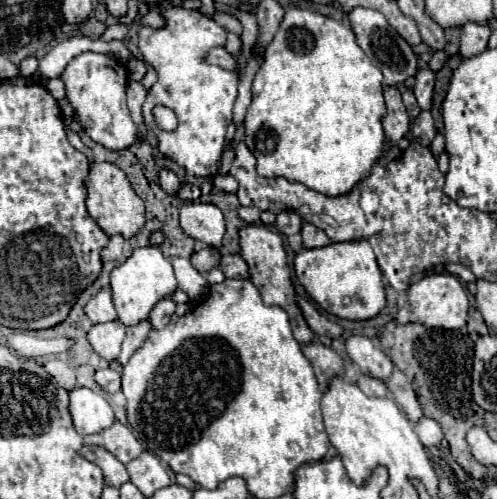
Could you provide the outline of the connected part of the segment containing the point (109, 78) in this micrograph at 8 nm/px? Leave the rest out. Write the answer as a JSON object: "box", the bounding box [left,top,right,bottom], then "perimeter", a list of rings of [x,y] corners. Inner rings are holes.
{"box":[60,51,138,151],"perimeter":[[[88,51],[74,57],[60,79],[64,81],[66,99],[74,107],[78,123],[94,143],[100,143],[110,151],[128,149],[132,143],[136,143],[138,127],[126,107],[128,71],[120,61],[102,53]]]}

